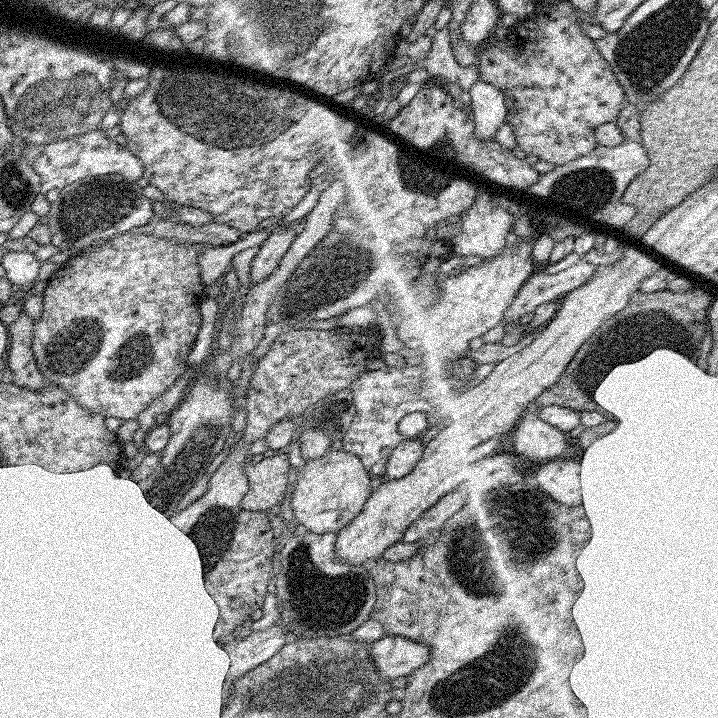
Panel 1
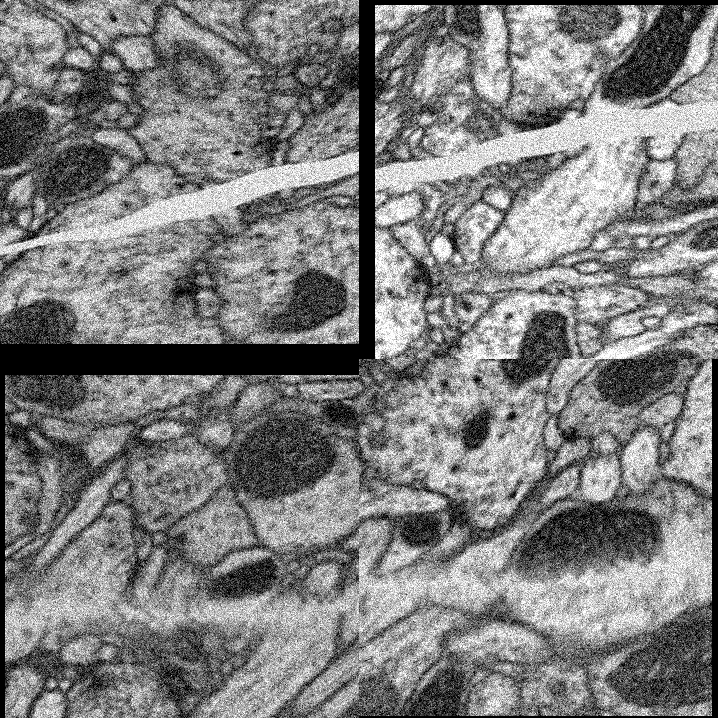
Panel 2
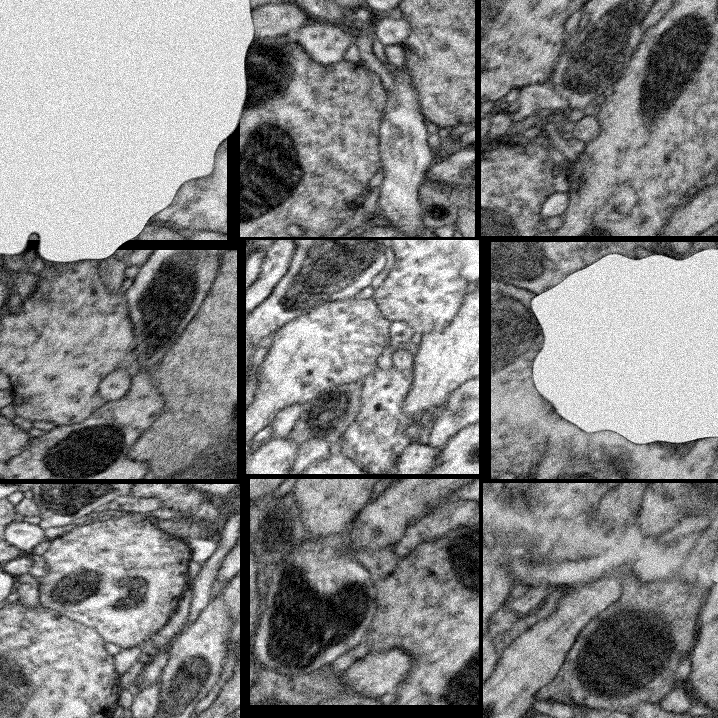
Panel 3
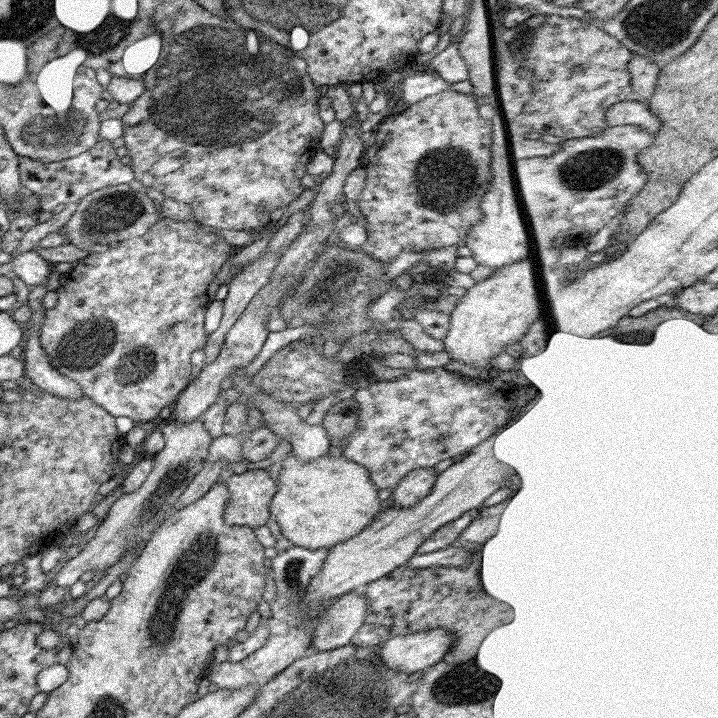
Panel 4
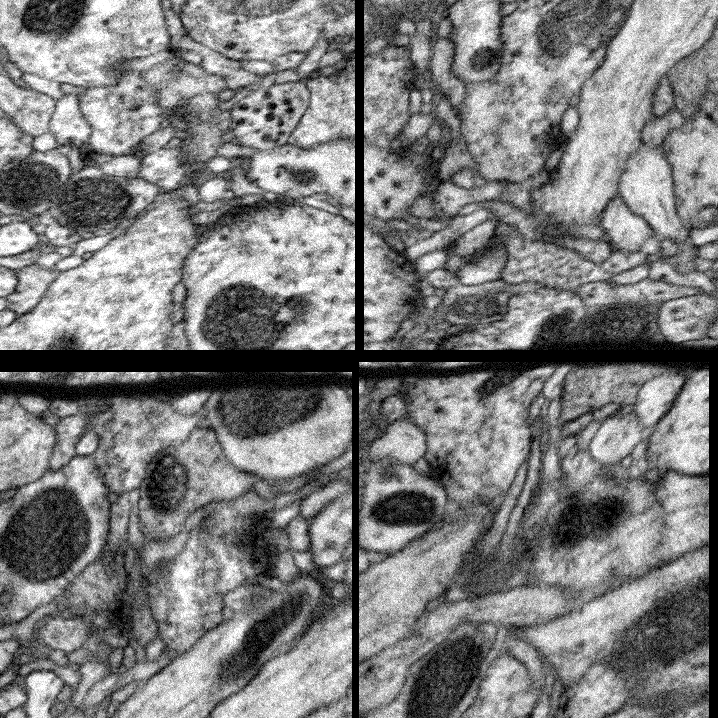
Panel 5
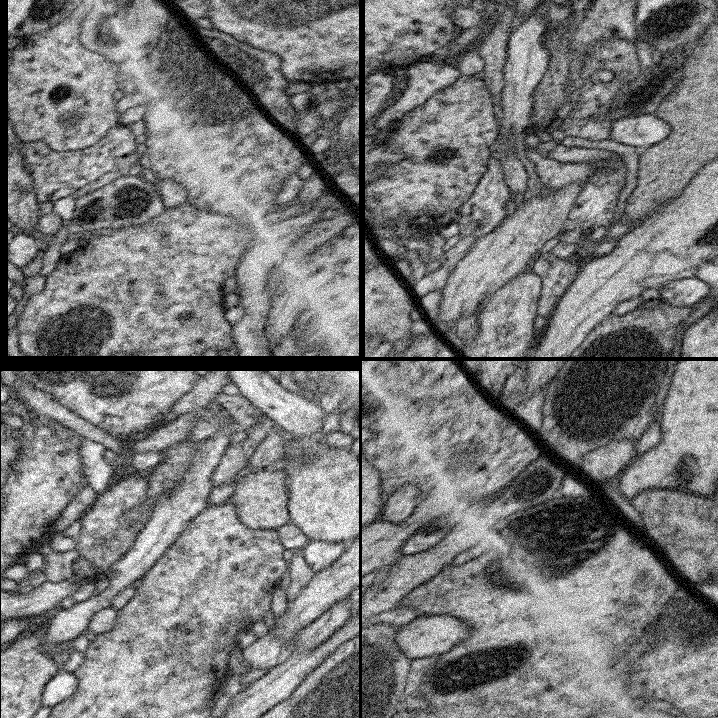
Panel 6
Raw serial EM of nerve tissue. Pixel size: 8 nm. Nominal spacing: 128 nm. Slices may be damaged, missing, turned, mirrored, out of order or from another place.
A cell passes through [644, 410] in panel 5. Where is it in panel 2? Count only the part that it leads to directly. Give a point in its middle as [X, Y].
[639, 461]

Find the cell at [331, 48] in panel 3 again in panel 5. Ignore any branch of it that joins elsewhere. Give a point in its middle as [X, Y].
[616, 438]

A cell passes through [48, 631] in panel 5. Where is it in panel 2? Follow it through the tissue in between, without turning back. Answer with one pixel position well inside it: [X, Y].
[83, 652]

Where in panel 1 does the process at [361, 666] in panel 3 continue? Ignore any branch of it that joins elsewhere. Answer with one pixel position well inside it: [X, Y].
[394, 656]

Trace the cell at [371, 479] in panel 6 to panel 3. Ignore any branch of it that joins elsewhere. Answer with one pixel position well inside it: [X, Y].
[330, 492]

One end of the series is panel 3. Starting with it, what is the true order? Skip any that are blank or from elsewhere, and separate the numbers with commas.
3, 1, 4, 6, 2, 5

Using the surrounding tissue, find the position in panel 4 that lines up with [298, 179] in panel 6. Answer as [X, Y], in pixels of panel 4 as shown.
[293, 195]

